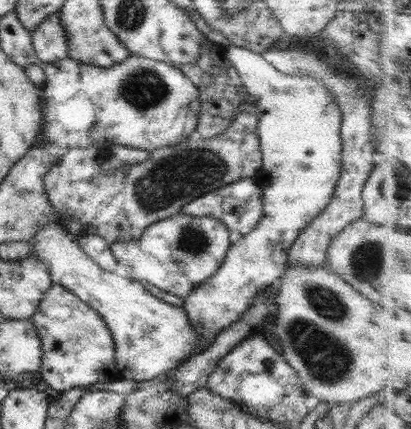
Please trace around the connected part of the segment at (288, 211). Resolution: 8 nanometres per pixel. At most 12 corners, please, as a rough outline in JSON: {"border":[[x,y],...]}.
{"border":[[229,45],[256,97],[262,217],[183,299],[204,343],[287,269],[342,169],[312,75]]}

